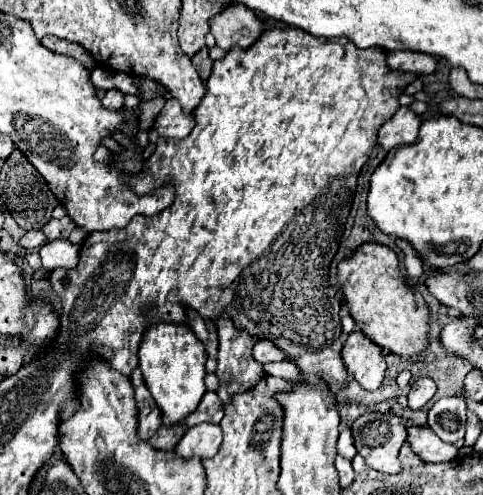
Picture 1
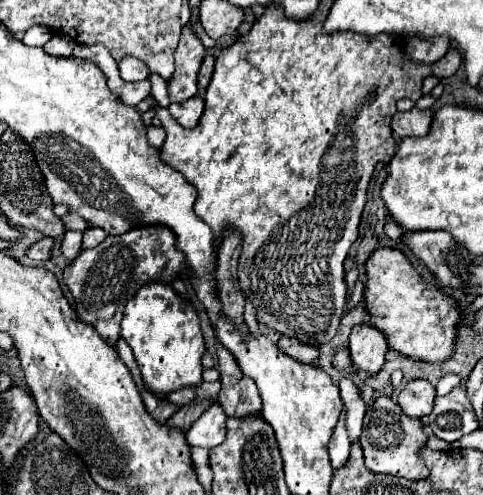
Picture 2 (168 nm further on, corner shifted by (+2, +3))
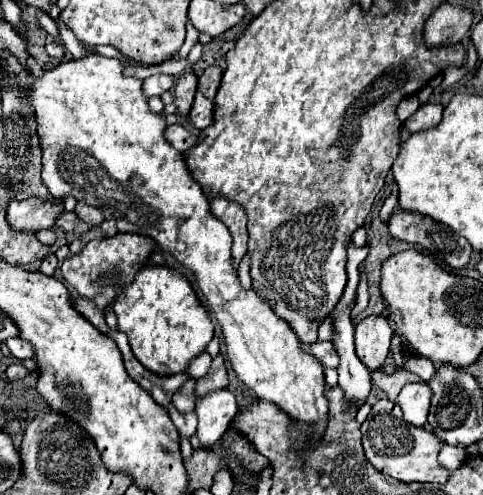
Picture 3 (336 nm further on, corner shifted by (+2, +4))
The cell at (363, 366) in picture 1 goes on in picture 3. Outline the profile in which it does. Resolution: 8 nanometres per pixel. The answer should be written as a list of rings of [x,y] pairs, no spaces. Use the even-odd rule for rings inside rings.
[[[367,316],[355,324],[355,348],[369,370],[379,370],[389,354],[393,330],[383,316]]]

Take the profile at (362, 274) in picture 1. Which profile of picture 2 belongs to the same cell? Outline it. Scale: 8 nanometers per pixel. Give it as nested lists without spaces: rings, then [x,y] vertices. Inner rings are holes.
[[[383,247],[377,249],[367,261],[365,303],[371,315],[371,325],[385,333],[391,349],[421,361],[447,361],[455,349],[459,305],[451,295],[427,283],[421,273],[409,263],[403,251]]]

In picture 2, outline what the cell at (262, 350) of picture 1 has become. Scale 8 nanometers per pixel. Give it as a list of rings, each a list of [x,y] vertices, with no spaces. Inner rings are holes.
[[[281,337],[279,345],[289,357],[293,357],[293,359],[297,359],[301,363],[315,363],[315,361],[319,361],[319,353],[321,353],[319,347],[305,345],[305,343],[301,343],[297,339],[289,339],[289,337]]]

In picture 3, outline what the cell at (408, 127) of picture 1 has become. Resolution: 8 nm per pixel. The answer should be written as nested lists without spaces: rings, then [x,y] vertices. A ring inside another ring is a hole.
[[[429,102],[419,106],[419,110],[403,122],[403,130],[407,130],[409,134],[415,134],[415,132],[435,128],[439,122],[441,122],[441,104]]]

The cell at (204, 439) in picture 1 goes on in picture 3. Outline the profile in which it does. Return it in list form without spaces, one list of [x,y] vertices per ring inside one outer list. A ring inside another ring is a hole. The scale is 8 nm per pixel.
[[[229,390],[213,392],[197,400],[195,404],[195,414],[199,418],[197,438],[205,450],[211,450],[221,440],[235,412],[237,412],[237,400]]]

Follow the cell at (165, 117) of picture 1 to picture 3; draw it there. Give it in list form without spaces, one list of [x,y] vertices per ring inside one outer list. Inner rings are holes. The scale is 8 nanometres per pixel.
[[[201,92],[195,94],[195,100],[193,100],[193,106],[187,114],[187,122],[193,126],[193,128],[207,128],[211,122],[213,122],[213,102],[209,98],[205,98]]]

